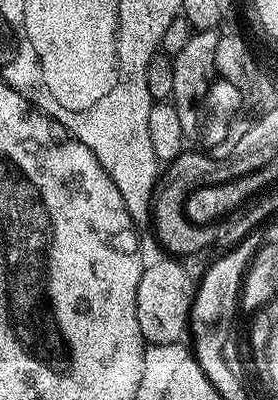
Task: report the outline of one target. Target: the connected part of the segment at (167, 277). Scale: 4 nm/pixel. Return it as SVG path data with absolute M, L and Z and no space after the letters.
M165 256L162 262L153 262L150 266L148 263L141 272L137 293L137 319L146 343L154 346L182 341L190 329L189 313L193 311L195 278L193 282L192 276L177 262L180 261Z

